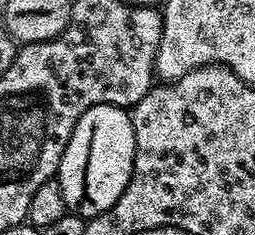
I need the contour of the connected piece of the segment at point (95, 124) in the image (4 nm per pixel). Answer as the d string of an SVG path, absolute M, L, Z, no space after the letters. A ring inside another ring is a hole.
M113 104L90 106L78 118L60 159L58 179L68 212L91 218L110 210L126 190L134 170L134 126L131 115Z

